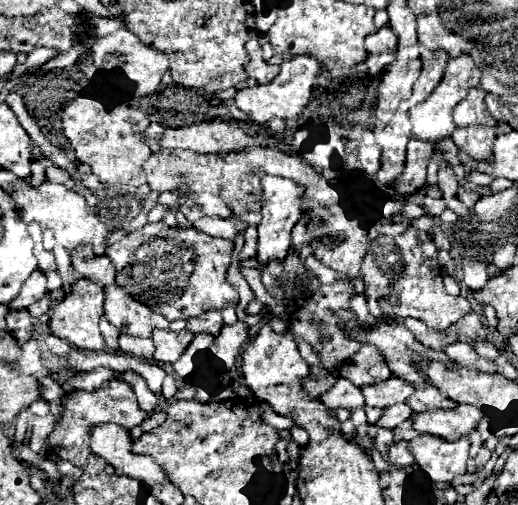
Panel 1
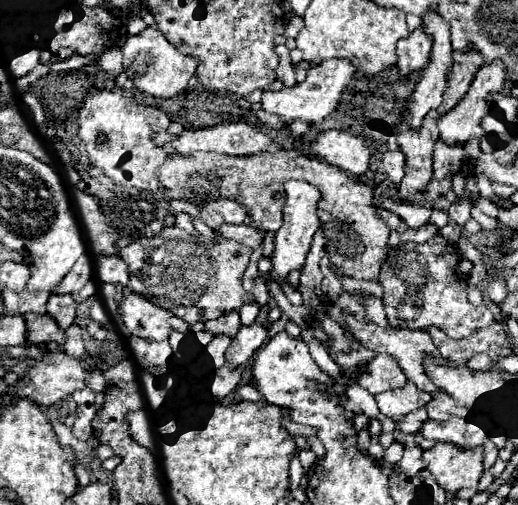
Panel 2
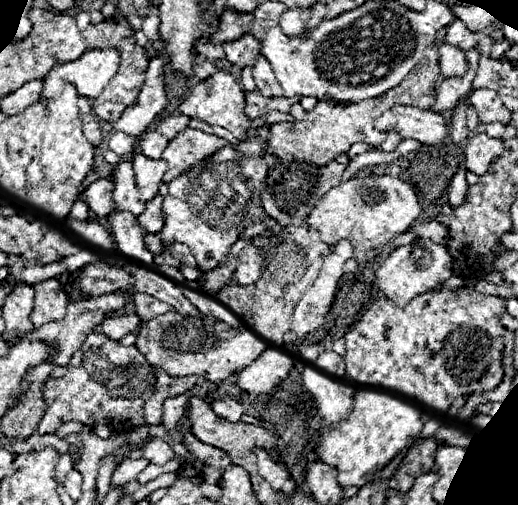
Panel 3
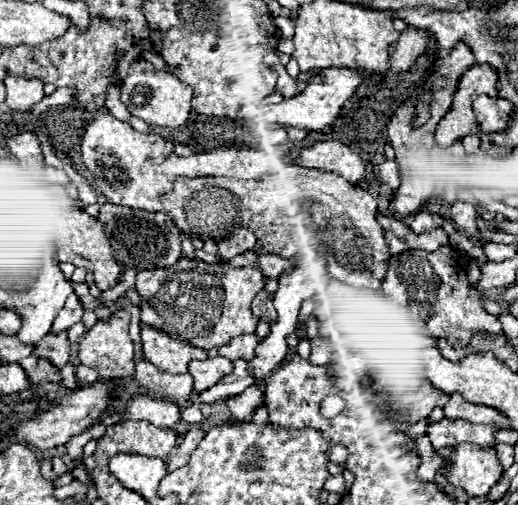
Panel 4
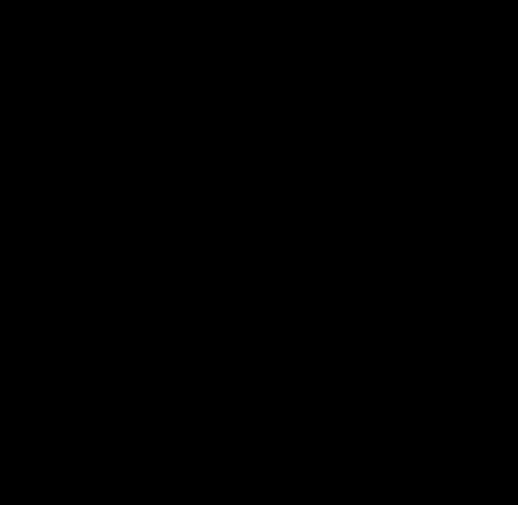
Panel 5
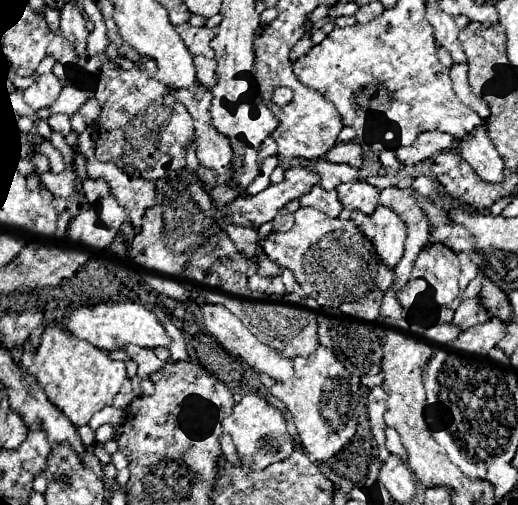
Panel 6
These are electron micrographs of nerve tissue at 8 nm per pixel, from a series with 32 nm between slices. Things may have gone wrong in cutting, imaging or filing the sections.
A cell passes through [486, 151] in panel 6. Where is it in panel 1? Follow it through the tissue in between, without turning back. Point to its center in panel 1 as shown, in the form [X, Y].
[111, 442]

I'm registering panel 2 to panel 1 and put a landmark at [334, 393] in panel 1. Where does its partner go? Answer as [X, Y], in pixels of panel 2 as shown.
[348, 401]

